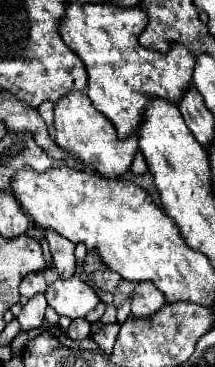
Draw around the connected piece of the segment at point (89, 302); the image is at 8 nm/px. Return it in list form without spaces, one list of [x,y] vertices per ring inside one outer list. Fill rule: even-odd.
[[[78,276],[50,284],[46,290],[46,300],[60,316],[68,318],[84,318],[100,302],[94,288]]]

